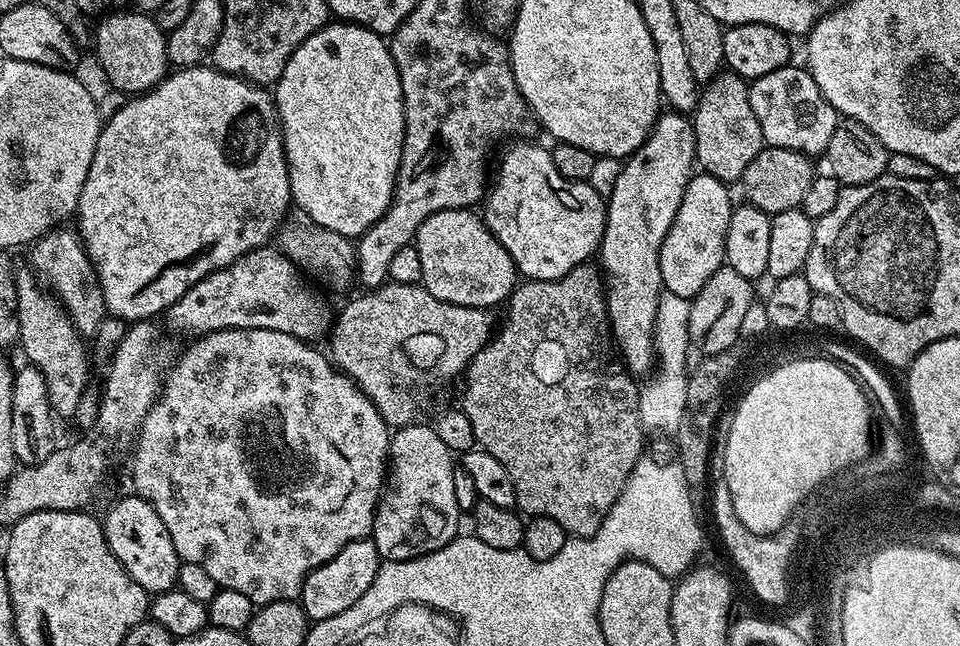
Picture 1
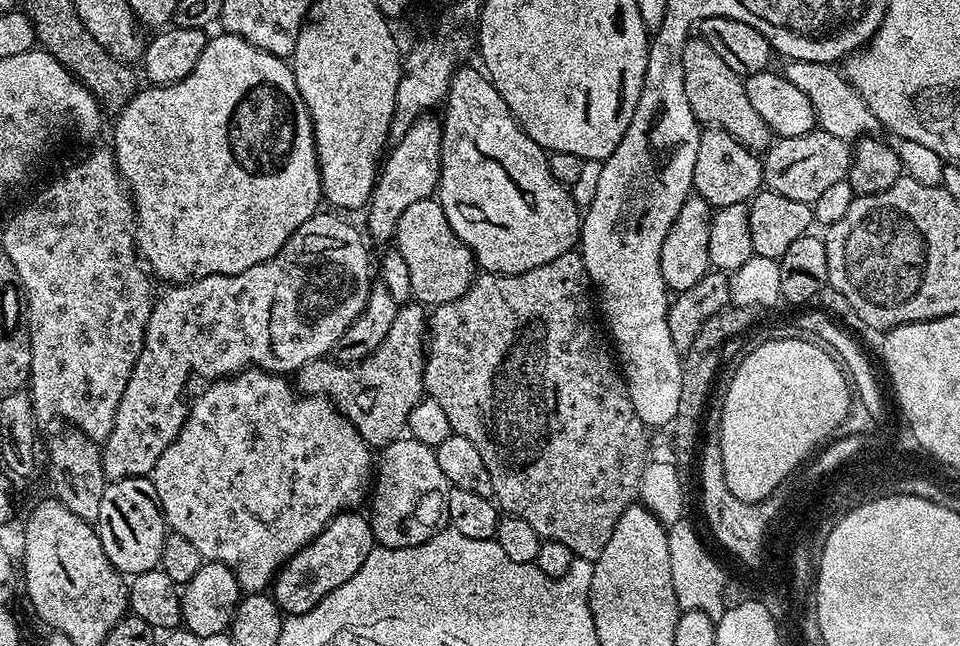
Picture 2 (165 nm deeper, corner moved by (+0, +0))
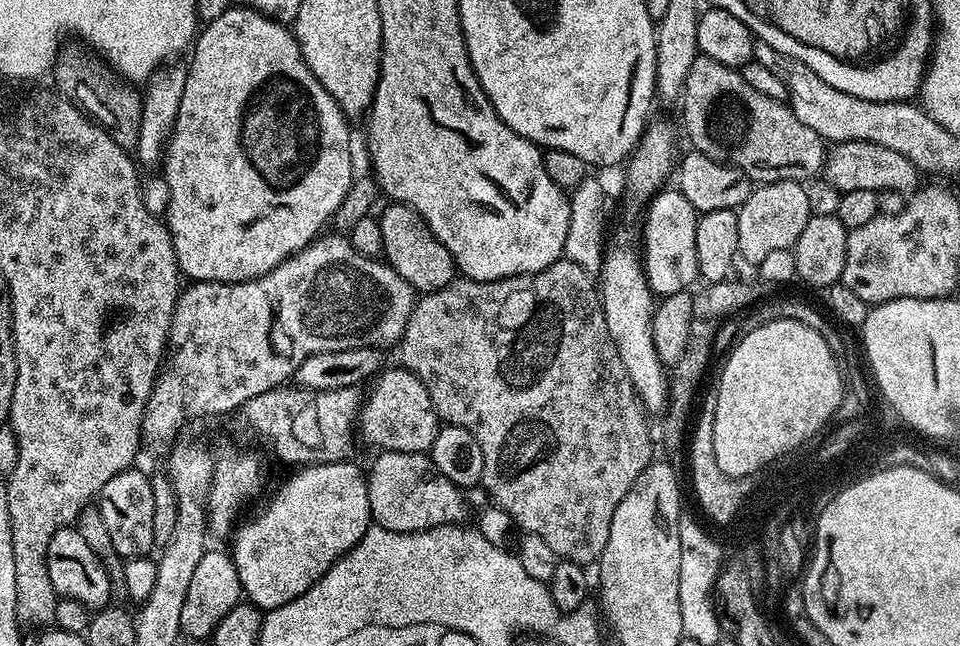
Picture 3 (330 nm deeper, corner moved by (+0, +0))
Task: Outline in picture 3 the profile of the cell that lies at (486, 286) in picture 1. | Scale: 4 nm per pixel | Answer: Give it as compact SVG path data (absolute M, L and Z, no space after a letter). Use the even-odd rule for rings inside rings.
M395 202L387 205L389 208L384 213L379 213L378 219L382 228L382 242L384 250L383 259L399 274L417 293L423 294L433 292L442 286L446 286L451 280L457 279L458 269L452 260L450 250L438 242L438 238L428 229L428 224L408 204L397 204Z

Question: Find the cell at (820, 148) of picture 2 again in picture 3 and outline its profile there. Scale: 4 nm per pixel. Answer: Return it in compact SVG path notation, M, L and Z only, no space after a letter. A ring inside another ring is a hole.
M842 141L833 143L827 149L822 176L832 187L843 194L850 190L870 190L879 193L884 189L911 194L921 187L922 172L910 158L903 157L895 150L872 141Z

